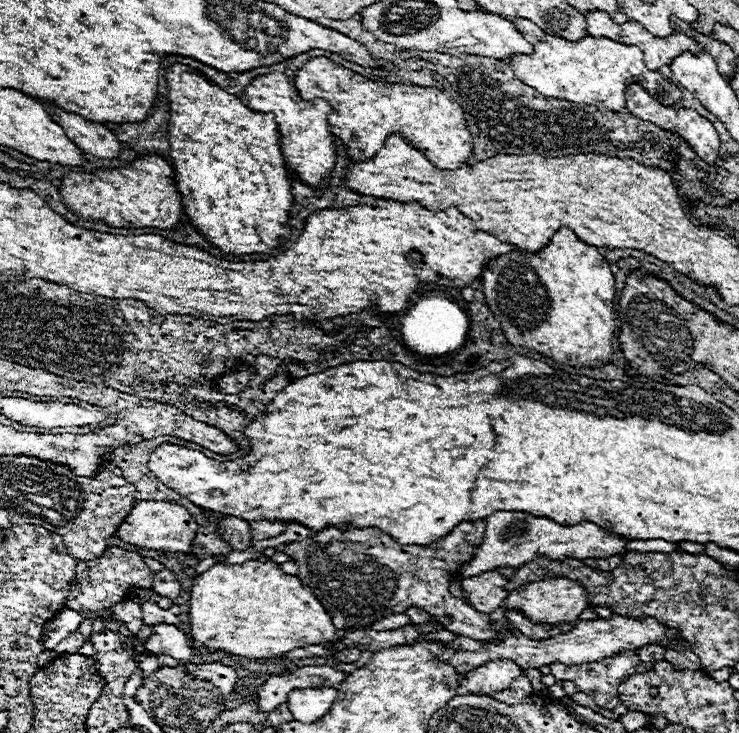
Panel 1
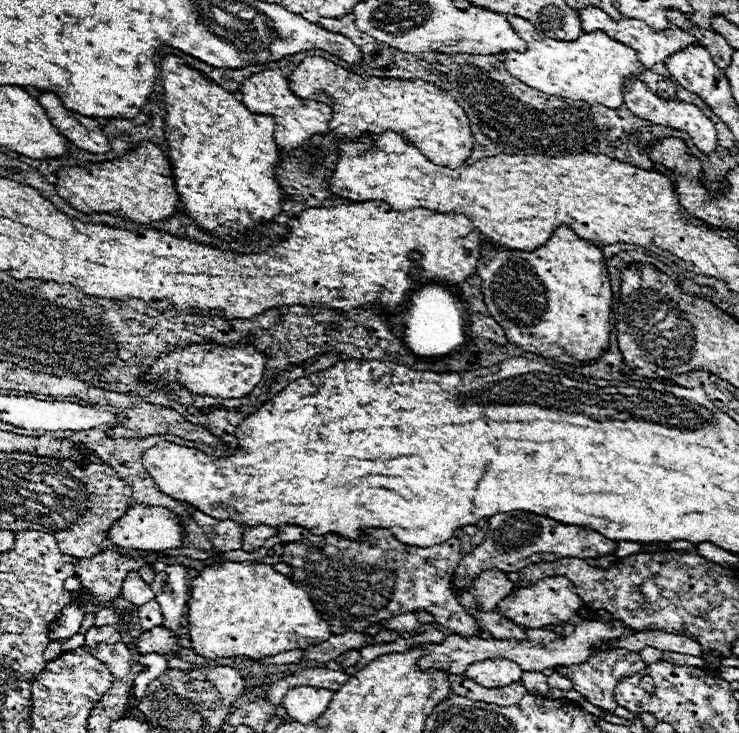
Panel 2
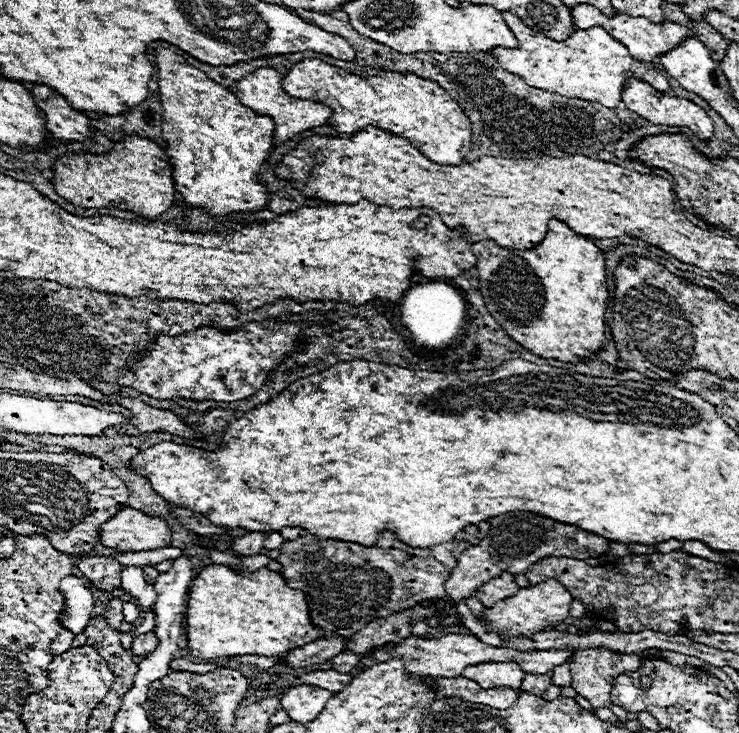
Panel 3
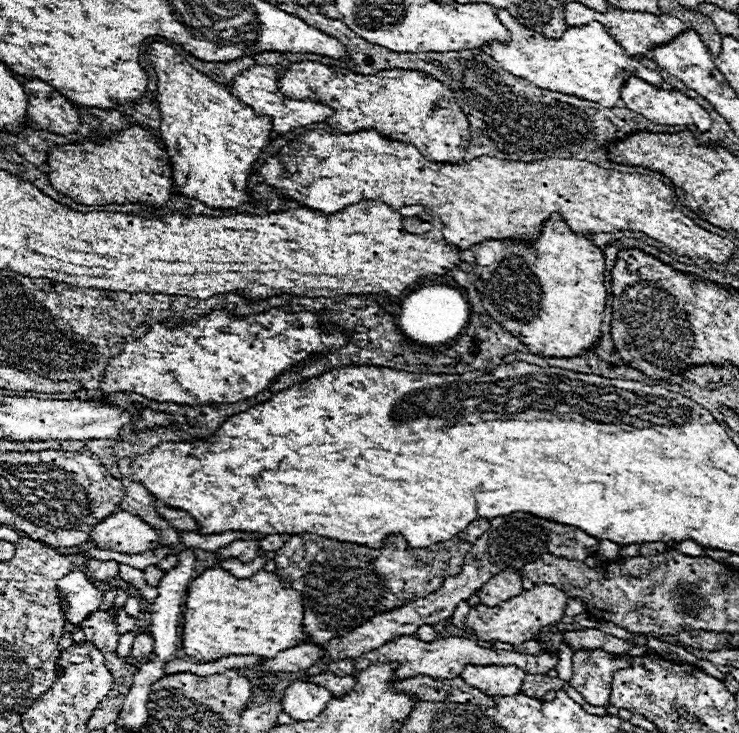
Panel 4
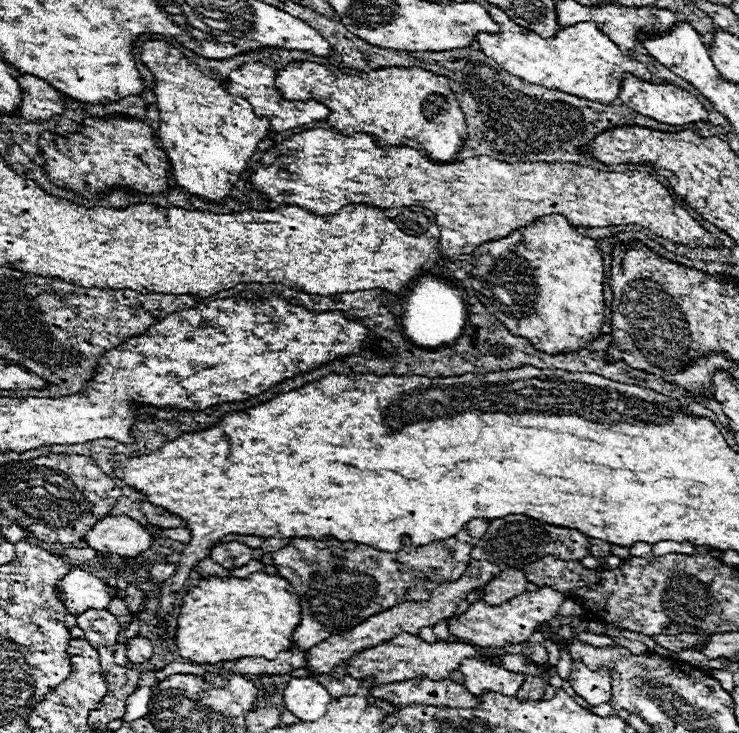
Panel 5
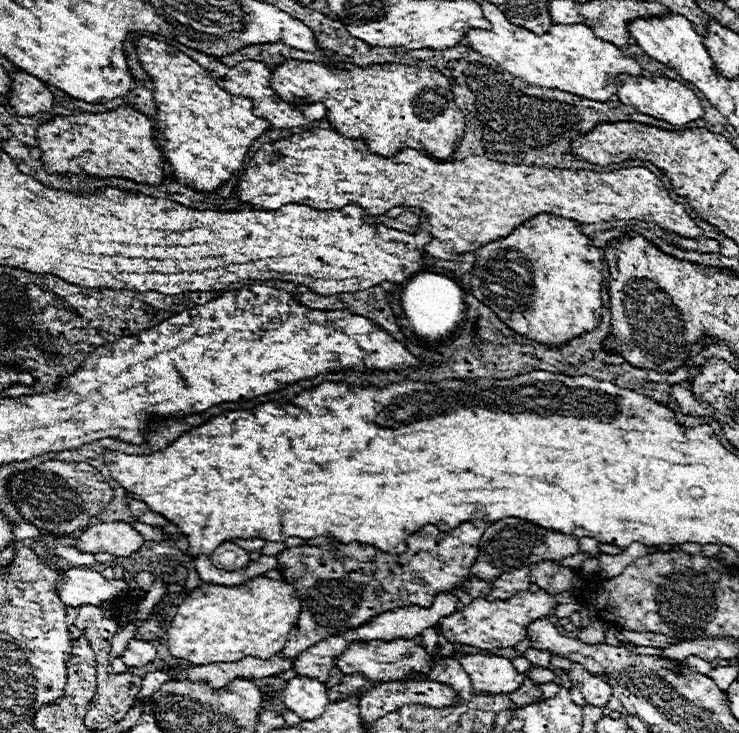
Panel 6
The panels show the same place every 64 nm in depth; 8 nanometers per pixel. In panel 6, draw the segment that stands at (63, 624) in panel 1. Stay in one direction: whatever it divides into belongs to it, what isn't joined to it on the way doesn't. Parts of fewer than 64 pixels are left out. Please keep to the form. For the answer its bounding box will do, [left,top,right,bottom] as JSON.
[58,568,128,608]

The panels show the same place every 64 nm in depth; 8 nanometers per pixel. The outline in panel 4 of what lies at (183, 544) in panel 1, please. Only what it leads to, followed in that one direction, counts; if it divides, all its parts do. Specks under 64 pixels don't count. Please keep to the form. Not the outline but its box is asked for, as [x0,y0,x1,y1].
[90,510,162,554]

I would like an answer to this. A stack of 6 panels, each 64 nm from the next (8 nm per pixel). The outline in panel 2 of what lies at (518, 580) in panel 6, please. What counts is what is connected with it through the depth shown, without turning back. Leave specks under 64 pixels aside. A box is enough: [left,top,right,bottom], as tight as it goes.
[468,572,514,612]

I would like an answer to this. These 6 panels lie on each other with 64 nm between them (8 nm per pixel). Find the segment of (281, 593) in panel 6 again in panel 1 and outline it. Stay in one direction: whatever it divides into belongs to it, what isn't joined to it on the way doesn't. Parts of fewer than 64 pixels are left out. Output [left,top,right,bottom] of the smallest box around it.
[190,560,356,658]

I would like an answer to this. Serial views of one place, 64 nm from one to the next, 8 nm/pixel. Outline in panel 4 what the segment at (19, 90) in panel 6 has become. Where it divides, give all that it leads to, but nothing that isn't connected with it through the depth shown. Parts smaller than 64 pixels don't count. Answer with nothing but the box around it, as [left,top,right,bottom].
[24,80,80,134]

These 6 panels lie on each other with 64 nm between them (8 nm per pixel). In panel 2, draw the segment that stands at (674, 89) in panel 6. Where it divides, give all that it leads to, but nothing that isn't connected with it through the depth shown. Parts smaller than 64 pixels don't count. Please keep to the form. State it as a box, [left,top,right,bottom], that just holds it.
[624,80,718,154]

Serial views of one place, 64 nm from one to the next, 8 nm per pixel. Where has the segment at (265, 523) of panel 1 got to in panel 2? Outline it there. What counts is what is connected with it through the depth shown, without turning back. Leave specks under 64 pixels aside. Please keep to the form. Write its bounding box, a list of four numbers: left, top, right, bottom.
[242,524,278,552]

